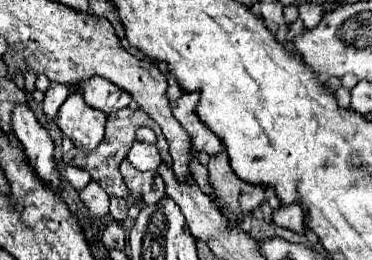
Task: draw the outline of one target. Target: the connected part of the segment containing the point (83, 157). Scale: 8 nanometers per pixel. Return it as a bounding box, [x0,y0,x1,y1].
[62,107,171,199]

